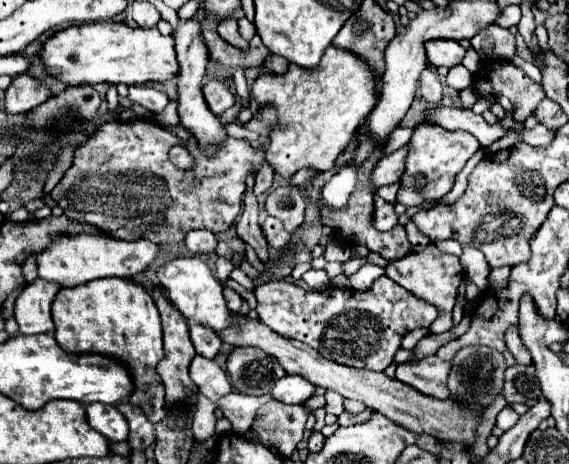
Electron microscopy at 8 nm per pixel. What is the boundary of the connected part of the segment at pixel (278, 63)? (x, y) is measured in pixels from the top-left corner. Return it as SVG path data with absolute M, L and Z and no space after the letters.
M268 57L266 59L266 63L264 63L264 67L266 69L270 69L272 73L284 73L286 71L286 65L288 65L288 61L286 59L282 59L282 57Z

